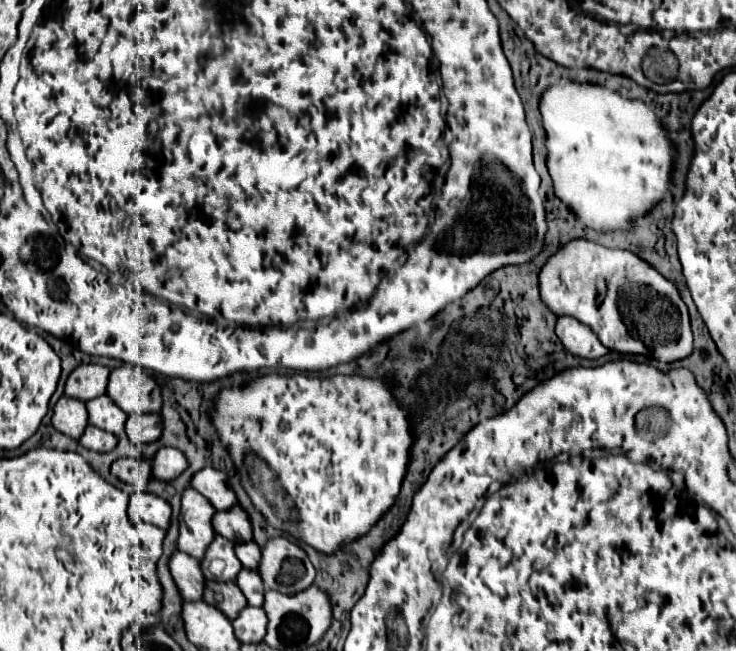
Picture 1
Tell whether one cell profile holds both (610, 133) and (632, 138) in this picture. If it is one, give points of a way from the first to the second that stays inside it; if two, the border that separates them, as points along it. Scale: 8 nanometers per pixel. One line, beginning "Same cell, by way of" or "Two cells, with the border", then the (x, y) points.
Same cell, by way of (621, 128)

